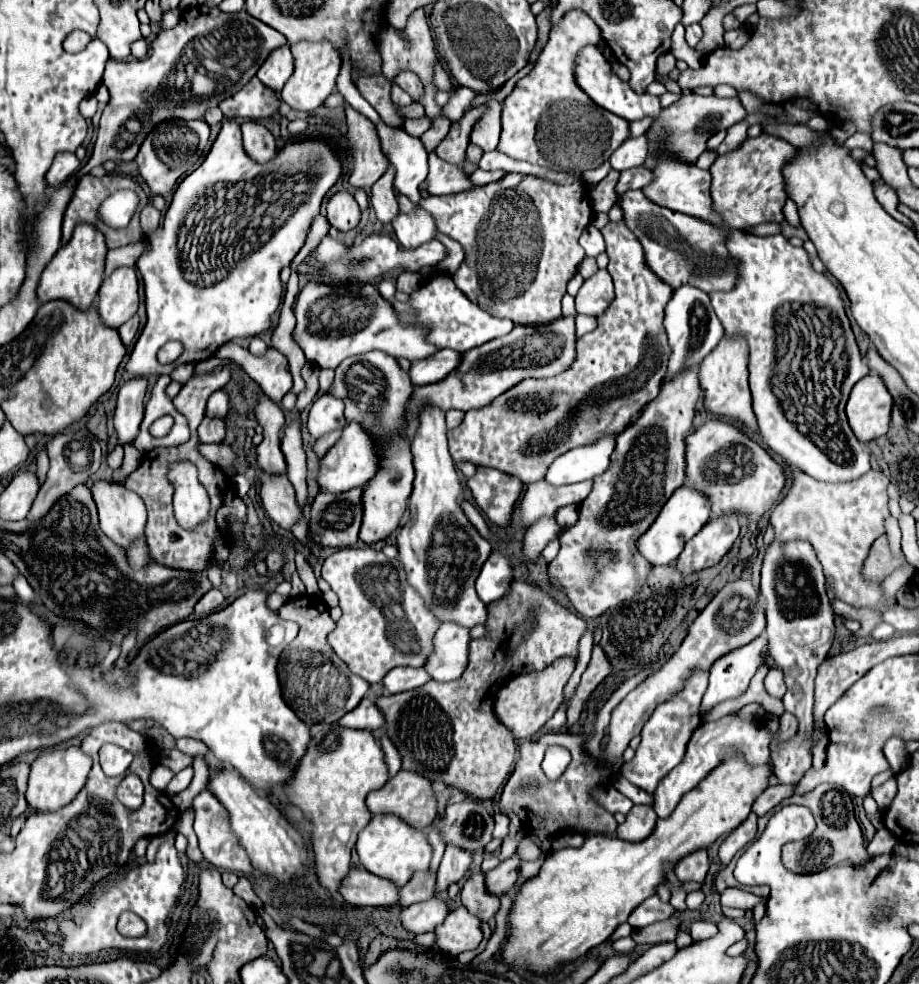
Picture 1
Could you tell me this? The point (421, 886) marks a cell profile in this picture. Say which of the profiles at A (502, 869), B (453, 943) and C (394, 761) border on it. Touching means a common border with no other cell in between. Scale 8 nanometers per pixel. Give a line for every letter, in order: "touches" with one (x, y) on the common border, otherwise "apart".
A: apart
B: apart
C: apart

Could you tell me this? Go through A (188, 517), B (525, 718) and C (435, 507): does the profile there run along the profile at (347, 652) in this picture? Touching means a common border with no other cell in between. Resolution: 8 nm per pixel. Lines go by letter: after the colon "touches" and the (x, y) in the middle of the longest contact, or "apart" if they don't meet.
A: apart
B: apart
C: touches (418, 592)

